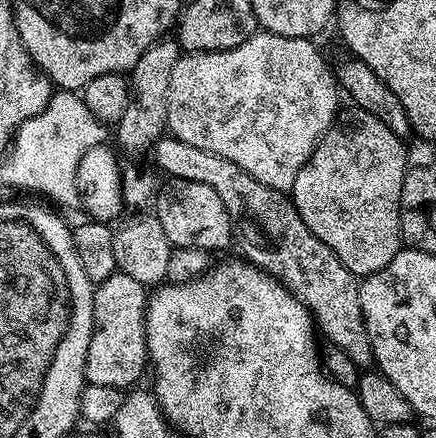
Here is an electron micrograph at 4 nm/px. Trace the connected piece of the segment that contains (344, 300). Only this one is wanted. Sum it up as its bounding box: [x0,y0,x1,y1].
[153,134,375,370]

